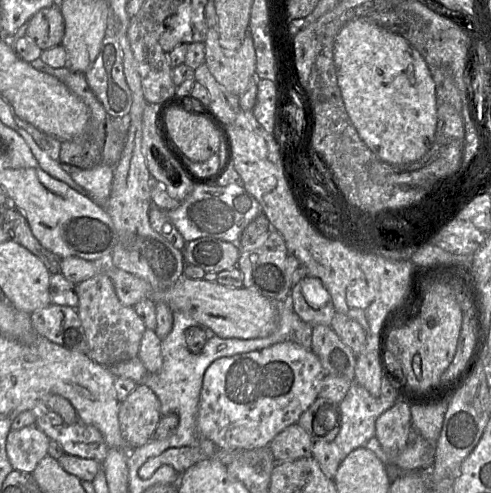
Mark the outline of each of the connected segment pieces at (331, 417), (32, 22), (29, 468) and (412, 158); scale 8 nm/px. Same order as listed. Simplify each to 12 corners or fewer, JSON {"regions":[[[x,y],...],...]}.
{"regions":[[[319,397],[297,424],[313,442],[333,442],[339,403]],[[58,4],[40,9],[25,36],[42,51],[61,45]],[[37,426],[11,429],[6,452],[15,470],[32,473],[50,438]],[[401,34],[335,37],[345,109],[389,164],[431,148],[435,84]]]}

